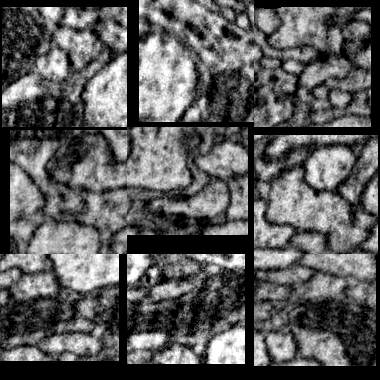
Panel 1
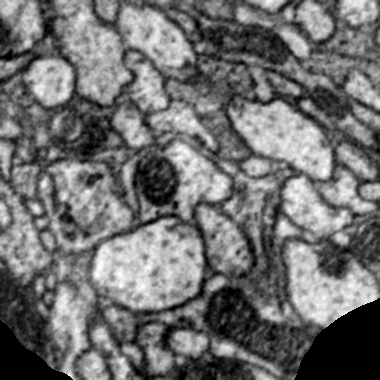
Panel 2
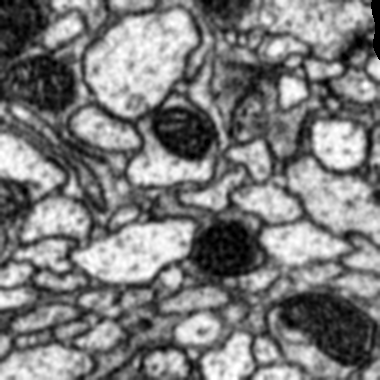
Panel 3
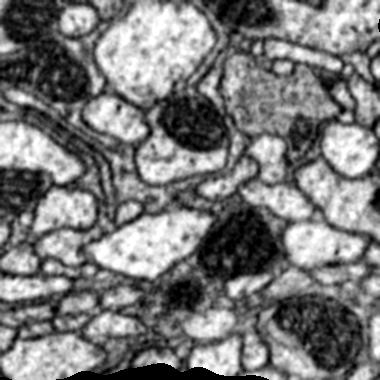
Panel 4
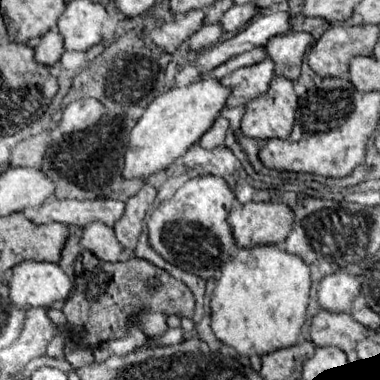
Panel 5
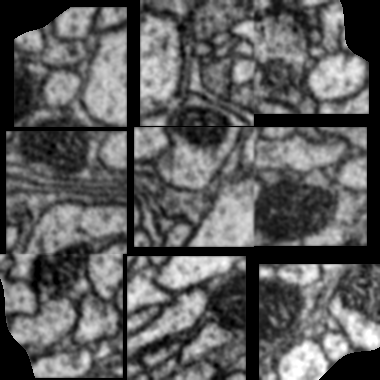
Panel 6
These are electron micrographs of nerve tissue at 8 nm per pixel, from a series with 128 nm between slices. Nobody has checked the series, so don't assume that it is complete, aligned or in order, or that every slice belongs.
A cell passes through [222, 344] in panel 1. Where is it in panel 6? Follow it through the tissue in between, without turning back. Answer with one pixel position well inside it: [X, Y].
[304, 368]

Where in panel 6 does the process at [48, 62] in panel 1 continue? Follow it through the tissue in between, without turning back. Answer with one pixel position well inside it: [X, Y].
[61, 87]

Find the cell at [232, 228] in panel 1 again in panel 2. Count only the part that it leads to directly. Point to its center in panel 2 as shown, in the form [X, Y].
[147, 28]

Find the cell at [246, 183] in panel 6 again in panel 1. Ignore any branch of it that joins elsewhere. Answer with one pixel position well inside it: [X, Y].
[81, 264]

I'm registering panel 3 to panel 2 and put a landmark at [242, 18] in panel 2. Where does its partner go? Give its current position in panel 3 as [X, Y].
[228, 316]

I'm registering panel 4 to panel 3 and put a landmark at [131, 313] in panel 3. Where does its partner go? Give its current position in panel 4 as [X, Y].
[128, 309]

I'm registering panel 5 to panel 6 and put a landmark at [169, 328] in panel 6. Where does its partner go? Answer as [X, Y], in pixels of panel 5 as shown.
[206, 55]

